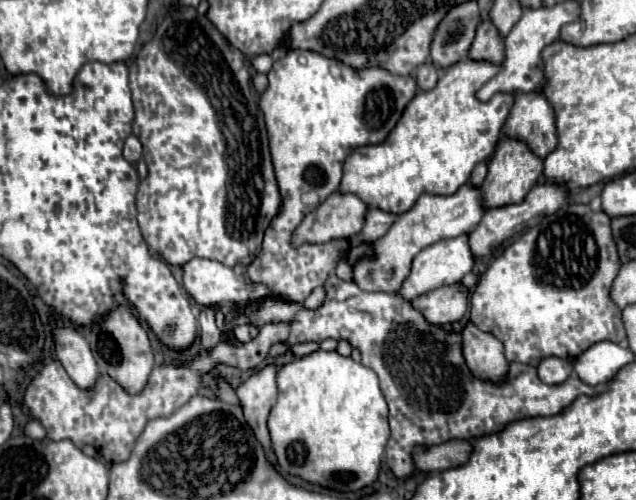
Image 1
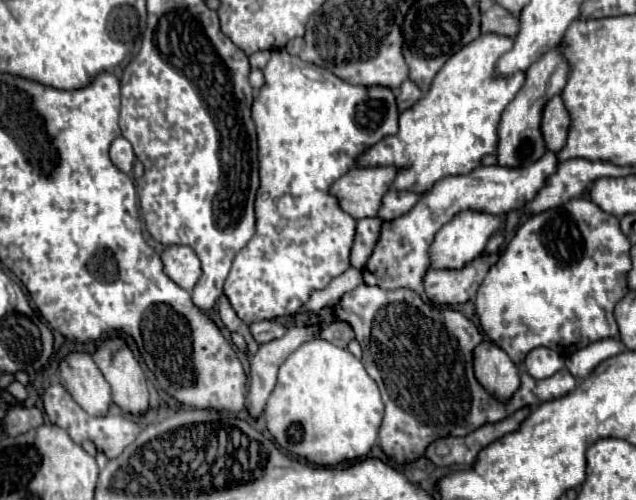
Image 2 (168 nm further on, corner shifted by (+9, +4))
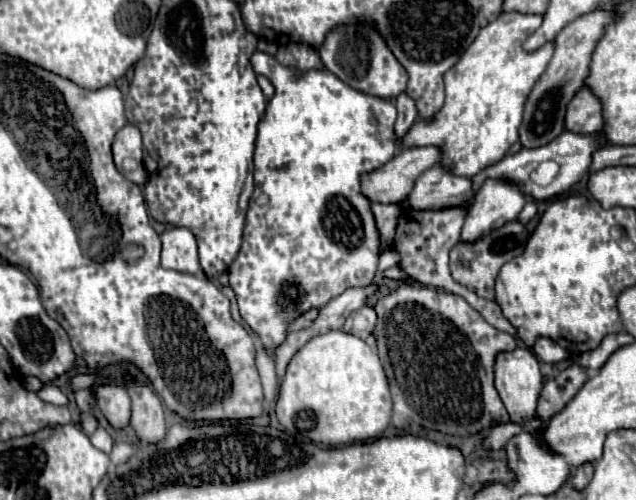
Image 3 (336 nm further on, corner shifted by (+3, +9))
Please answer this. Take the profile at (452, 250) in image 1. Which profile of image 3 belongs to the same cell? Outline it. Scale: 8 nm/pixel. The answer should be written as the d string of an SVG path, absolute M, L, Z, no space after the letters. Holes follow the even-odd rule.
M487 179L477 191L461 229L463 243L475 243L479 237L515 221L525 205L525 195L517 185Z

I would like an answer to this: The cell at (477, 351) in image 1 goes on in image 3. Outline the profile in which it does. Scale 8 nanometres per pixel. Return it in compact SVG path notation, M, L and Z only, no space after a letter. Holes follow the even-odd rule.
M517 347L515 351L503 351L495 359L495 389L515 423L523 423L525 429L537 431L541 429L541 421L535 417L535 405L539 399L539 393L543 389L543 379L541 379L541 369L537 357L527 349L527 347Z

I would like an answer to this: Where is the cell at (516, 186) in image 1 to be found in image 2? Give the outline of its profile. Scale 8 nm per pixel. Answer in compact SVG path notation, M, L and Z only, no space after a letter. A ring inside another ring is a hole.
M561 46L545 52L537 62L533 62L533 66L529 66L525 86L519 90L515 100L507 106L499 122L497 160L501 166L529 166L531 162L537 162L547 152L541 134L541 110L545 108L545 102L549 102L549 98L563 92L567 78L569 78L569 62L563 56Z

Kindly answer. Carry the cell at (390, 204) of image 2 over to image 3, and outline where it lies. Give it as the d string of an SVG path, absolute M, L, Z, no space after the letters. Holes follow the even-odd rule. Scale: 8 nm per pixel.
M435 165L415 181L407 201L413 209L443 209L457 205L471 207L473 189L467 177L451 175L443 167Z

